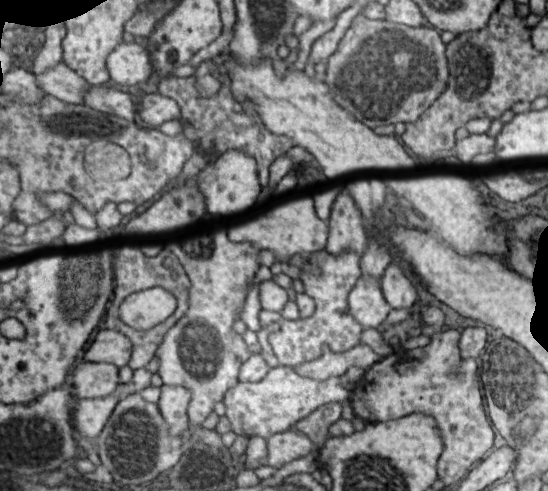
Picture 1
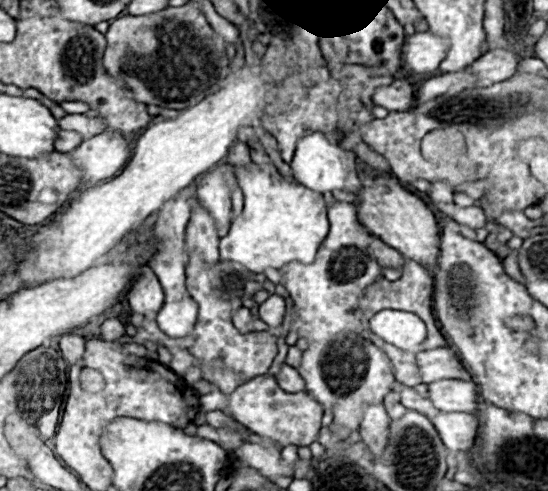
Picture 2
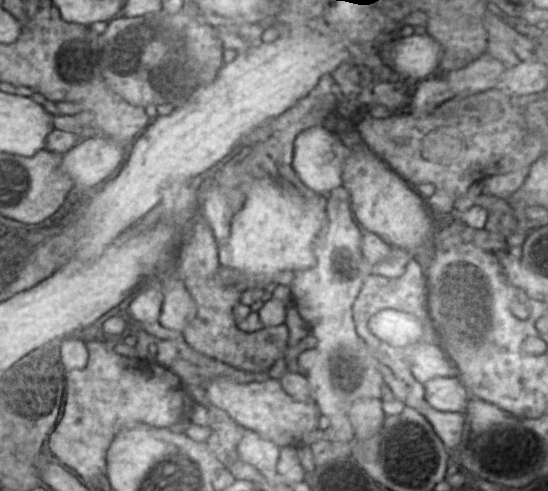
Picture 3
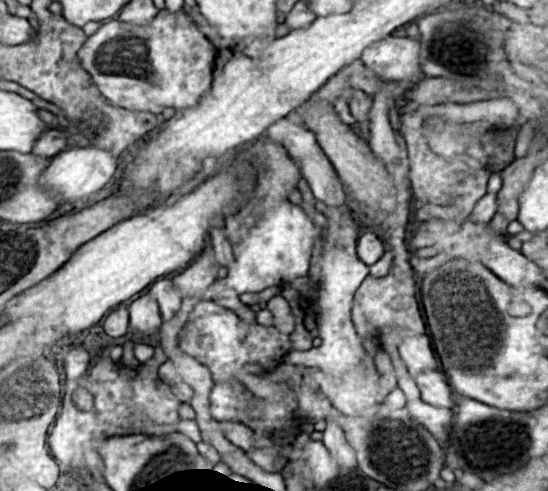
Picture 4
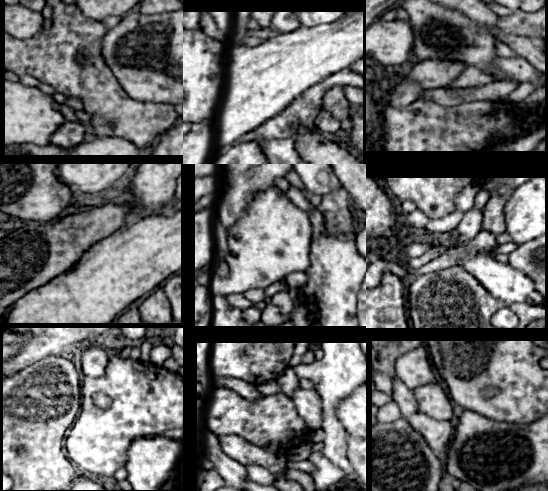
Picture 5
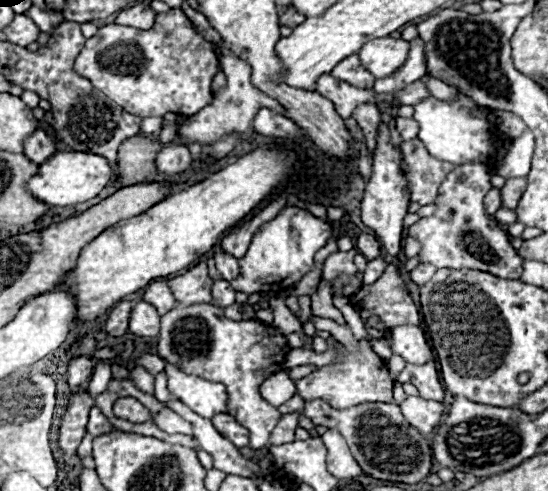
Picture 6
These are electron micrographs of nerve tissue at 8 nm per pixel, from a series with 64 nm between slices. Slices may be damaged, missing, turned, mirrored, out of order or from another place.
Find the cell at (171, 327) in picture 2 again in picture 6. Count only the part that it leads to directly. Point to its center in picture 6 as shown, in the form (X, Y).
(158, 294)

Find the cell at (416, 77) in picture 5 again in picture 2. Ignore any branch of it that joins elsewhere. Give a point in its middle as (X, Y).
(497, 66)

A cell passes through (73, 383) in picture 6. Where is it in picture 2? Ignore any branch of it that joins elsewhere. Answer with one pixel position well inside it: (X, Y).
(72, 345)

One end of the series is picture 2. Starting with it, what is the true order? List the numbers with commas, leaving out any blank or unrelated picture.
2, 1, 3, 5, 4, 6

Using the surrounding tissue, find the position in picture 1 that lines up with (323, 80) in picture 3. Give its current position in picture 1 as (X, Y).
(226, 94)

